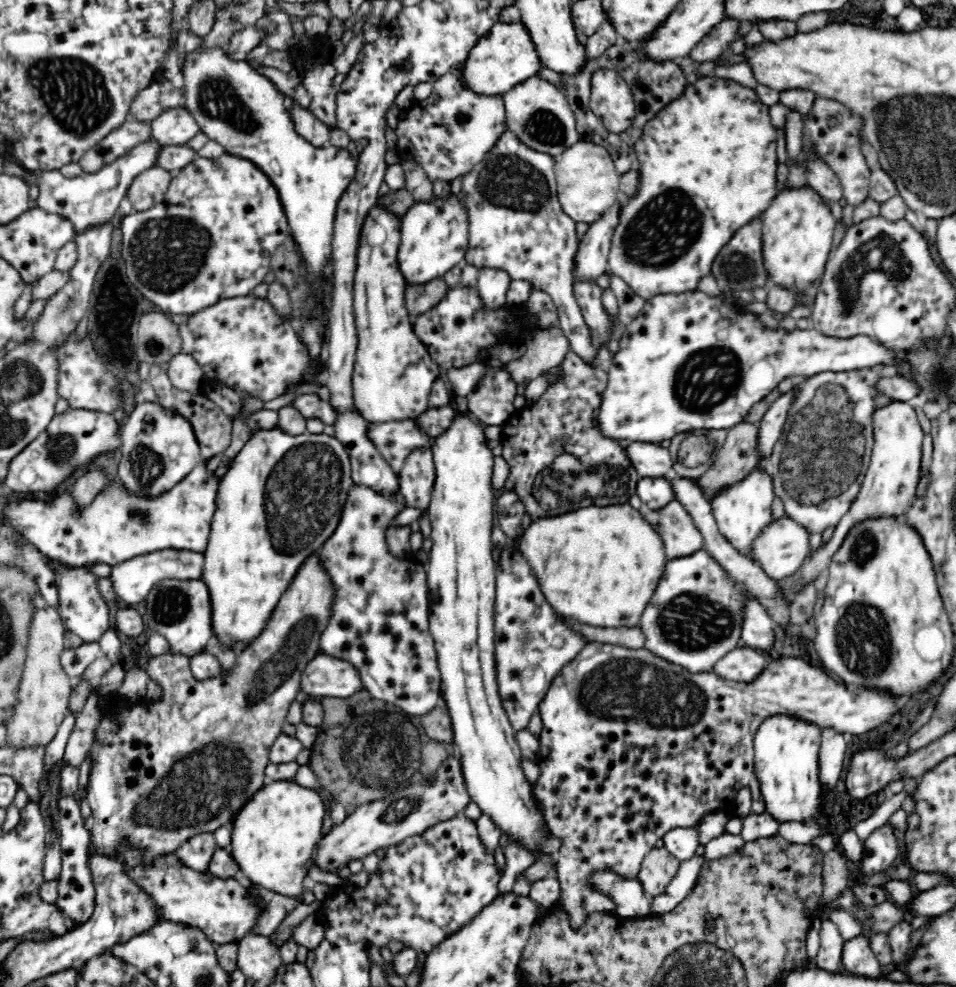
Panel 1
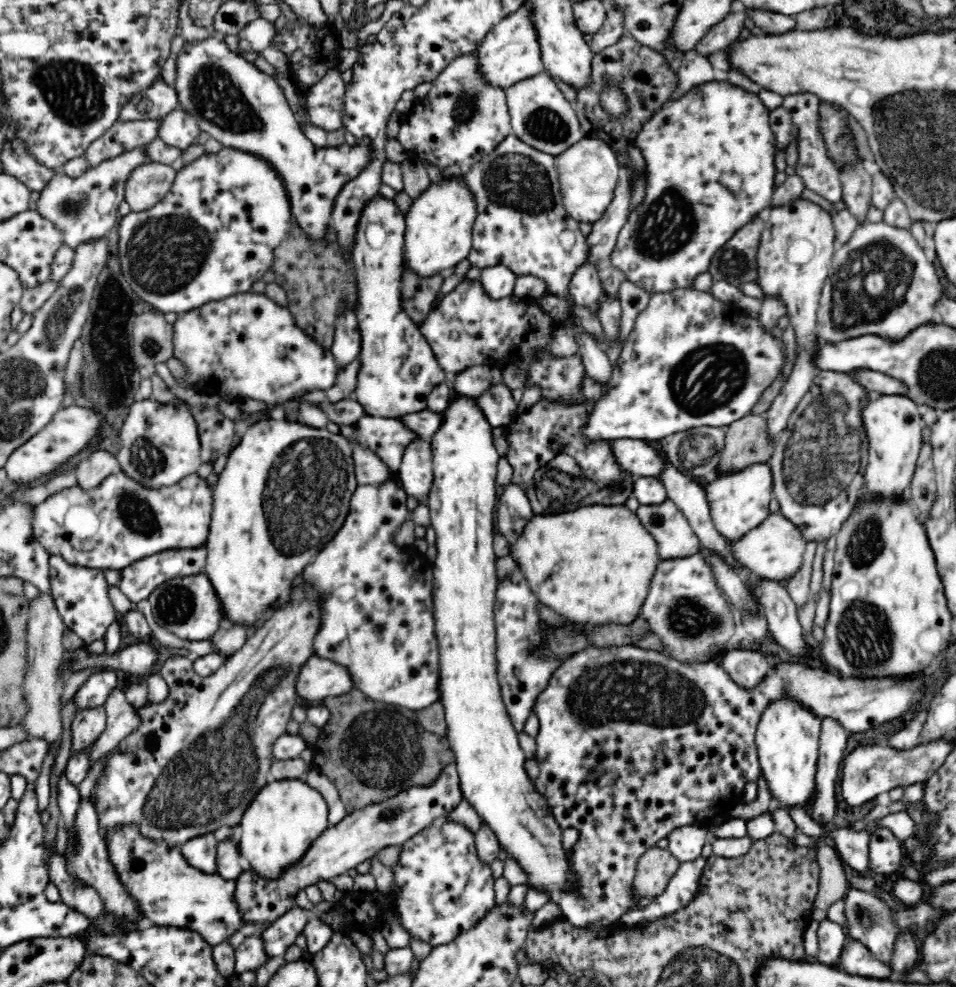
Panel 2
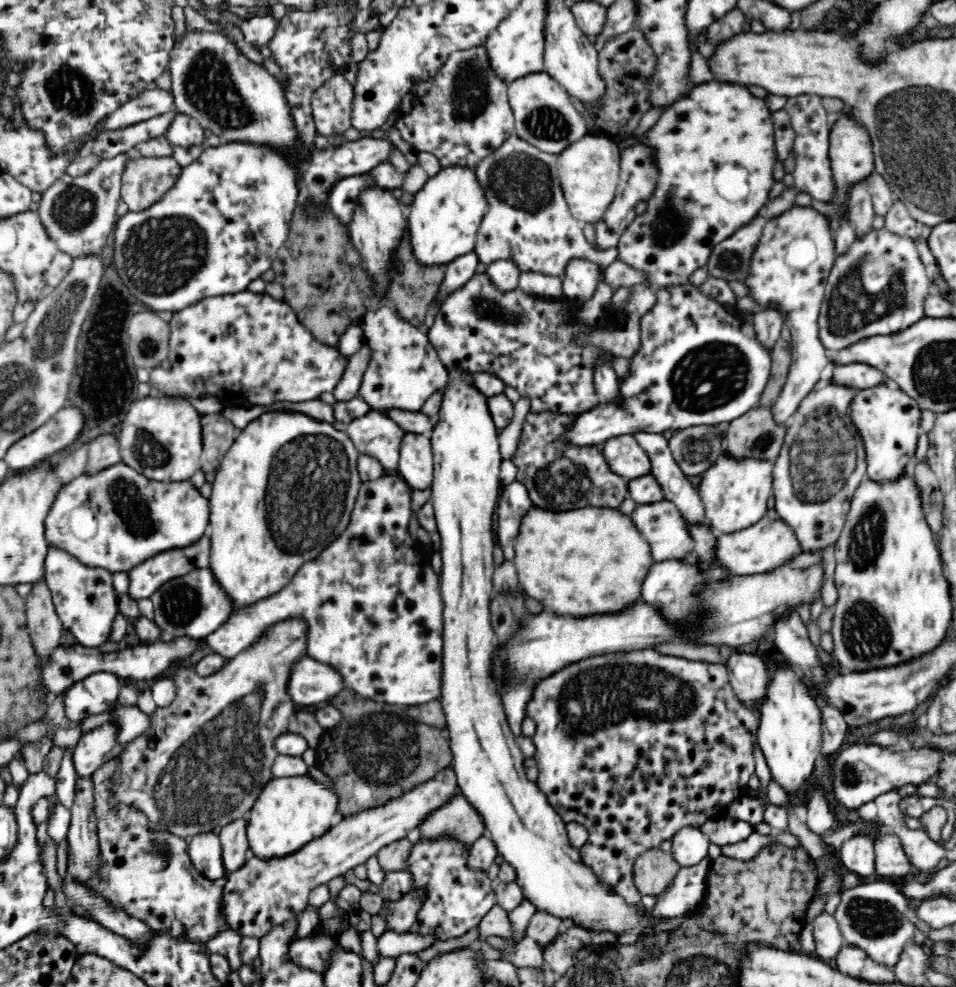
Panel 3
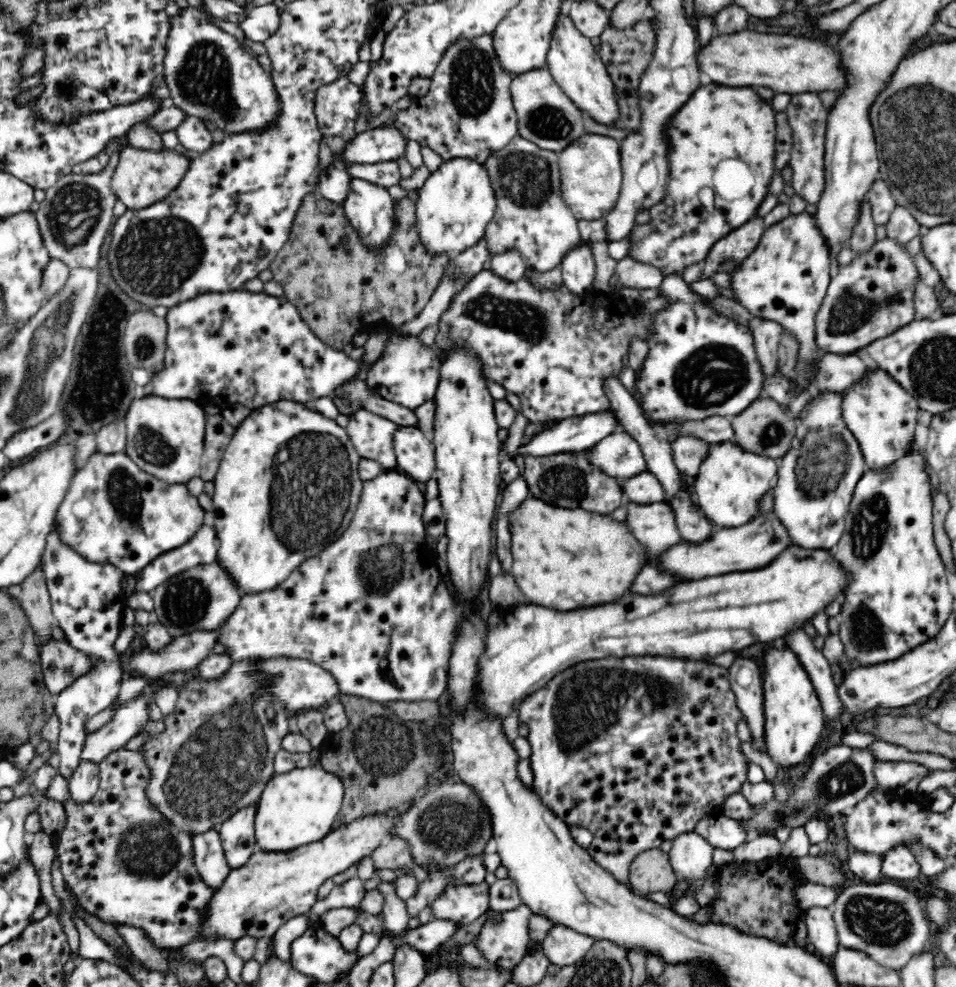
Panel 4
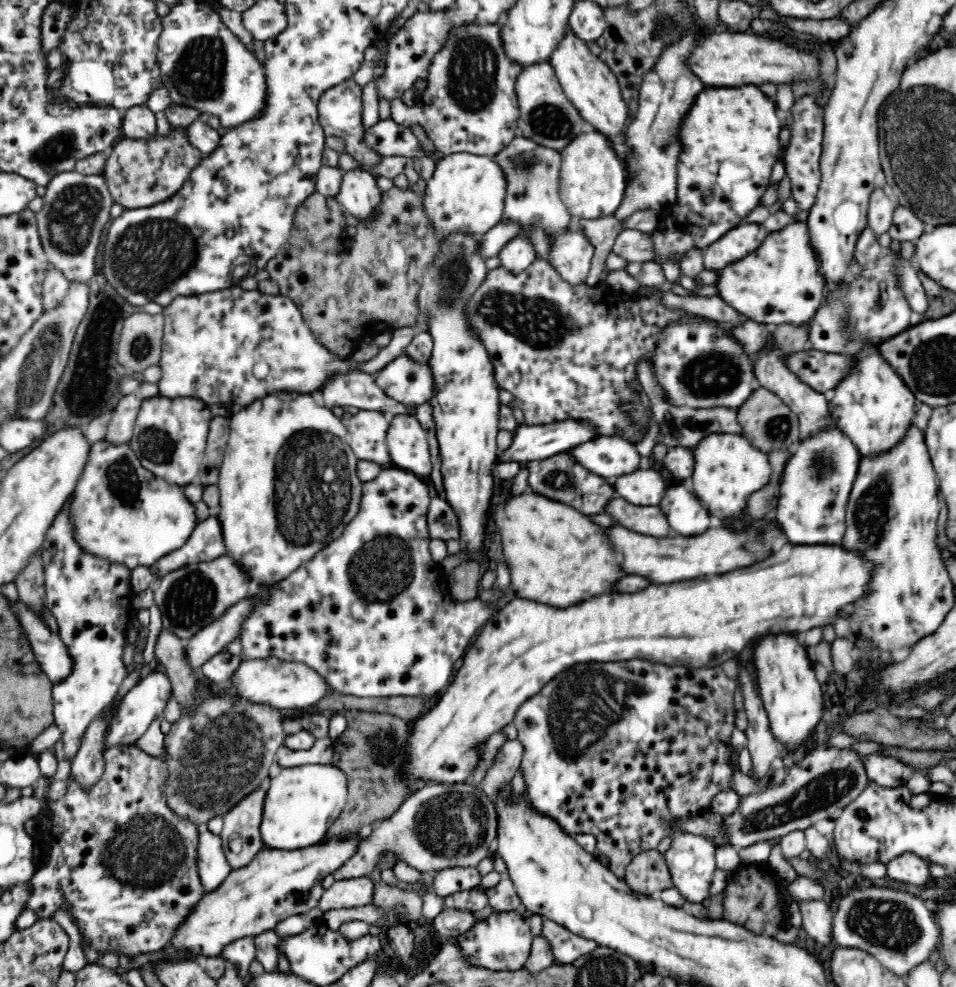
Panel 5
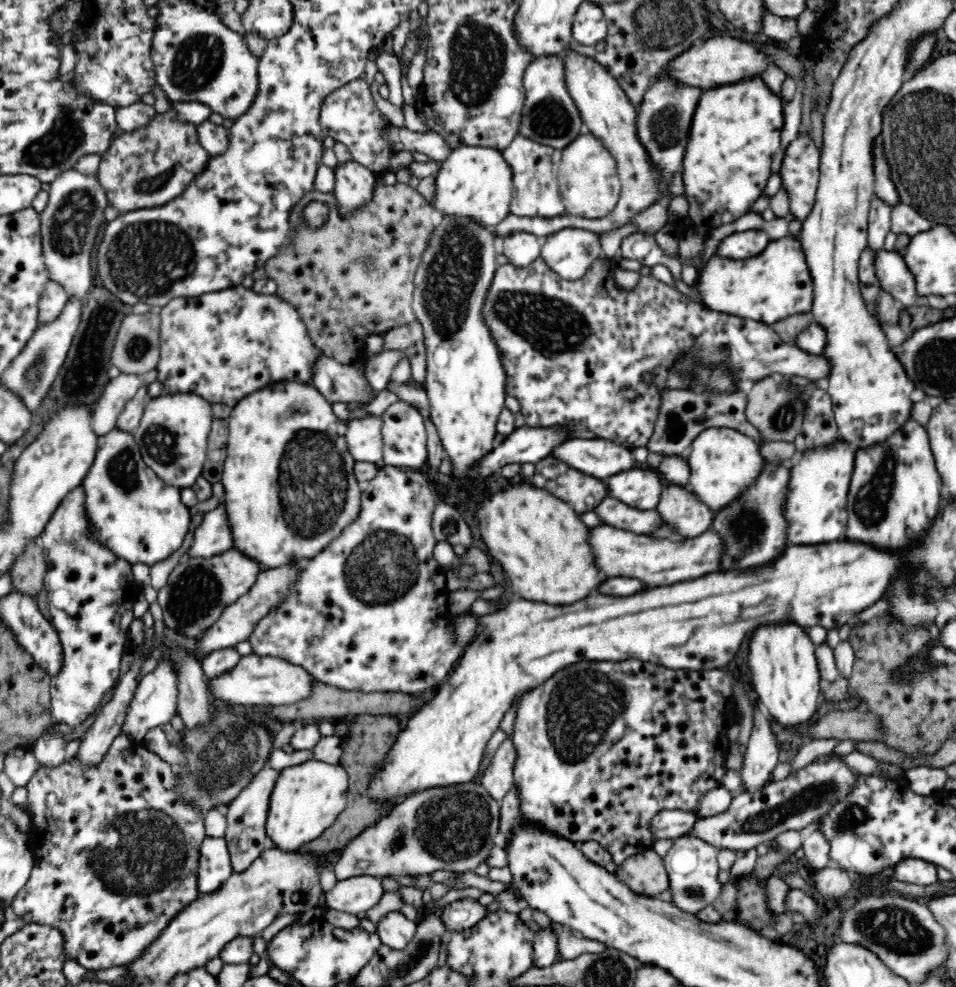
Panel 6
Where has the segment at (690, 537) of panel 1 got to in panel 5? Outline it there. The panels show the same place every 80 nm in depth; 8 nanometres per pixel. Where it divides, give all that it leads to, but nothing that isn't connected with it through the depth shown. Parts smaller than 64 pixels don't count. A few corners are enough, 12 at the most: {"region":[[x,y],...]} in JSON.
{"region":[[616,497],[606,512],[628,531],[672,538],[668,518],[656,506]]}

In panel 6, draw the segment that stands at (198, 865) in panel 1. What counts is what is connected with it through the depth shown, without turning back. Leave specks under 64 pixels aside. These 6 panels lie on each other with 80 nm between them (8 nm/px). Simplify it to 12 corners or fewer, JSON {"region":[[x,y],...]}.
{"region":[[204,836],[197,885],[216,892],[233,872],[224,837]]}

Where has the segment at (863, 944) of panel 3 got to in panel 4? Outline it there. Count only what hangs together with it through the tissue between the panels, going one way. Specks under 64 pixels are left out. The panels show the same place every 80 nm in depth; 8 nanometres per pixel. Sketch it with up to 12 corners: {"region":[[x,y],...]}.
{"region":[[889,882],[846,887],[840,947],[899,971],[933,950],[920,898]]}

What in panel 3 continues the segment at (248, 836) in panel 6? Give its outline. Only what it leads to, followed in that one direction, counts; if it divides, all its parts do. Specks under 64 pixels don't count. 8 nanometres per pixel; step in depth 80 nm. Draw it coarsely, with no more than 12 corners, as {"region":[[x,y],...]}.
{"region":[[246,818],[219,830],[224,877],[236,872],[250,852]]}

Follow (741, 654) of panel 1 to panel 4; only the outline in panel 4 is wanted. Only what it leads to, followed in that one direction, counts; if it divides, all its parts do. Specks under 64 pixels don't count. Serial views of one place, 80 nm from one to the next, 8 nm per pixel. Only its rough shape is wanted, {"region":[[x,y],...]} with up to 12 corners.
{"region":[[736,658],[726,670],[737,706],[764,750],[763,668]]}

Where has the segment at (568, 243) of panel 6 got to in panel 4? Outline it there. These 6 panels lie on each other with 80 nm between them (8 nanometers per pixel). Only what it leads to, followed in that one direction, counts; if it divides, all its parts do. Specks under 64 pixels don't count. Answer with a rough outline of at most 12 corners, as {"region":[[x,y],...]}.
{"region":[[587,244],[561,262],[564,287],[574,294],[592,288],[596,274]]}

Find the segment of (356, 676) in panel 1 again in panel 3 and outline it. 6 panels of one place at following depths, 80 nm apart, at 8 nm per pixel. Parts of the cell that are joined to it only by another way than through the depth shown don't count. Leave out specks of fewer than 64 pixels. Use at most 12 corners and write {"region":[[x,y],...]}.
{"region":[[302,658],[288,681],[291,699],[307,709],[345,689],[332,667]]}

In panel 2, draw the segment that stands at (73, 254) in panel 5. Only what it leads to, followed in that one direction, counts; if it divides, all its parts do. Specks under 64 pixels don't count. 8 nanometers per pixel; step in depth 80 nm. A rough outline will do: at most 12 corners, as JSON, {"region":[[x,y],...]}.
{"region":[[145,147],[78,178],[59,170],[37,209],[65,244],[107,236]]}

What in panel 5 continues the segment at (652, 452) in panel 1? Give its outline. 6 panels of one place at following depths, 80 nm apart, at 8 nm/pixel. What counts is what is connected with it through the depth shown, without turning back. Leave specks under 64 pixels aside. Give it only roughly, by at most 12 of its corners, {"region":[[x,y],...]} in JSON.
{"region":[[623,434],[600,435],[569,453],[606,478],[642,468]]}

